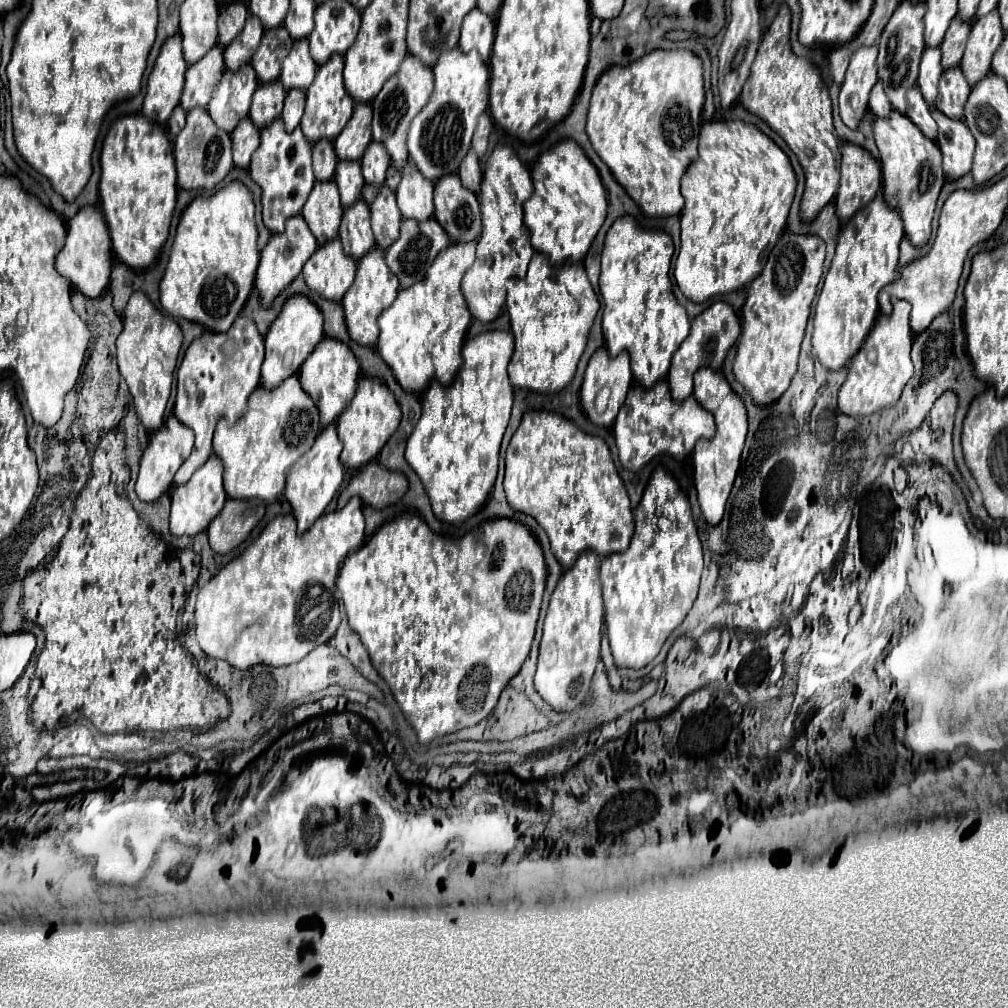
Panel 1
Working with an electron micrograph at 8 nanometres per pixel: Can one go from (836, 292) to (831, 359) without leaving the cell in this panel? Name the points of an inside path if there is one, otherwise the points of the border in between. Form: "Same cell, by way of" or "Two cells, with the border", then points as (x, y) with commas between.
Same cell, by way of (828, 358)

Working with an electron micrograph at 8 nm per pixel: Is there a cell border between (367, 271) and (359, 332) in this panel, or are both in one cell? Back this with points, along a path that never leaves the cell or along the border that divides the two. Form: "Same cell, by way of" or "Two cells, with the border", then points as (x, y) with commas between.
Same cell, by way of (363, 301), (352, 326)

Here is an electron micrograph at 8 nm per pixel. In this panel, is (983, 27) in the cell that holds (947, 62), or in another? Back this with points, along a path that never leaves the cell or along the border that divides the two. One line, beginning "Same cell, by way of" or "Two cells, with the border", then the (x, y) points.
Two cells, with the border (959, 65), (962, 56), (964, 55), (964, 50), (967, 46), (967, 41), (971, 32), (972, 22)

